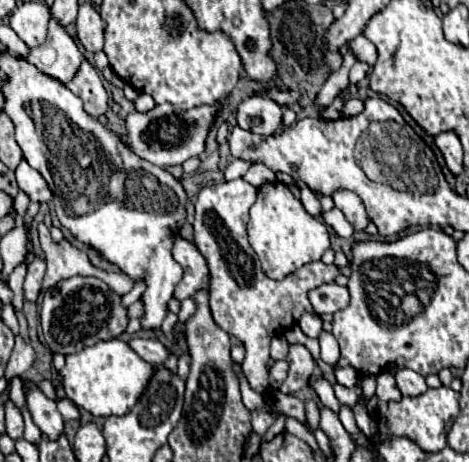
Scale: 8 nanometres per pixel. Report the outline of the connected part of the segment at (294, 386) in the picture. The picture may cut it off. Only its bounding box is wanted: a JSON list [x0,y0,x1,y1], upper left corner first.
[281,344,315,392]

